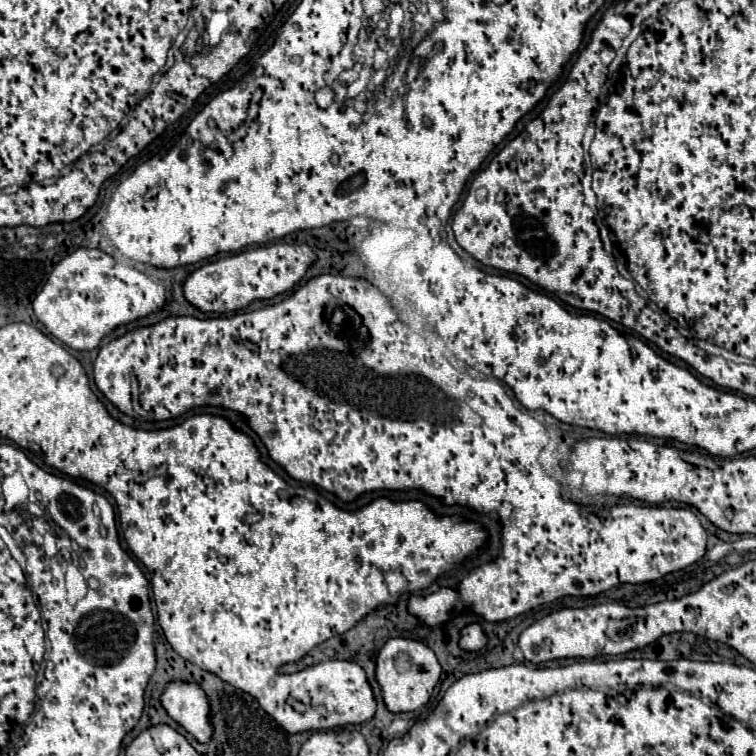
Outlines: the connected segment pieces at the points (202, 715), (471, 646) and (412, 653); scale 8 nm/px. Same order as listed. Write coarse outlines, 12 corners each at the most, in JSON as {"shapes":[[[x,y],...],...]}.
{"shapes":[[[170,681],[160,705],[198,743],[214,733],[210,701],[194,681]],[[480,623],[460,631],[460,647],[478,651],[488,643]],[[390,639],[376,679],[394,713],[426,705],[442,673],[420,641]]]}

